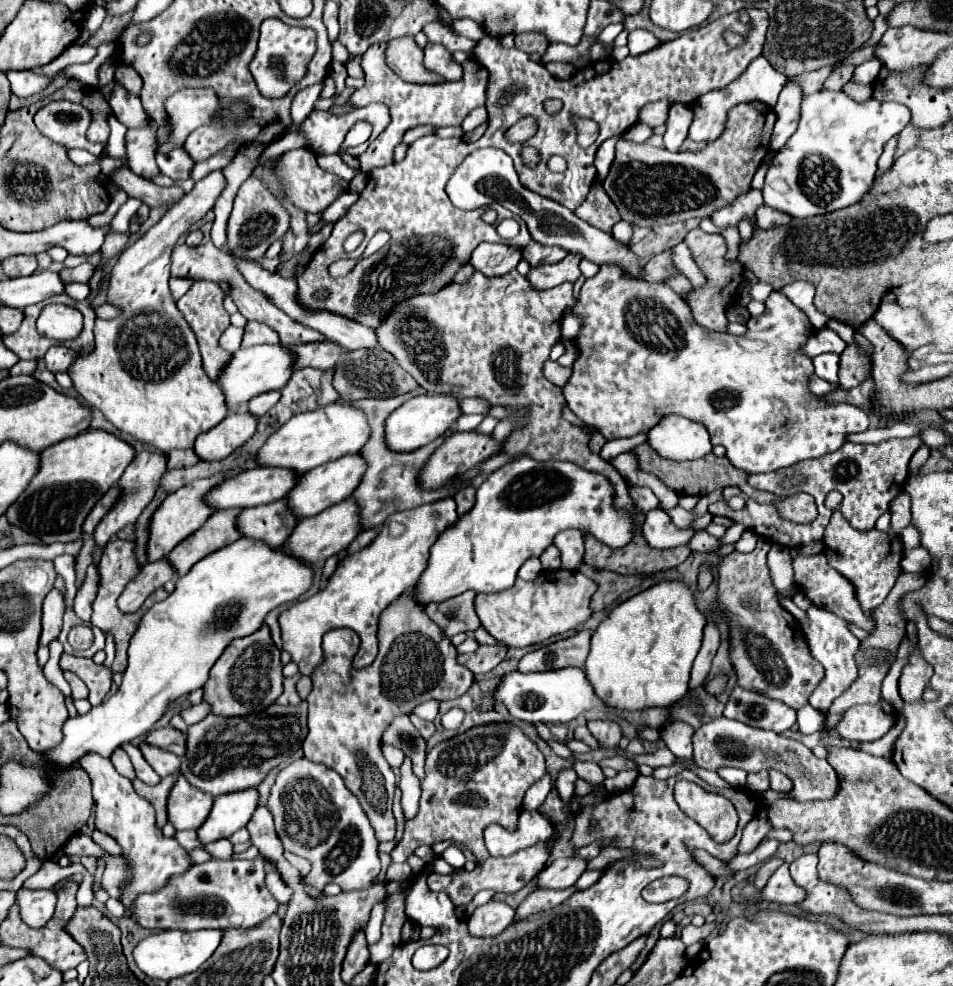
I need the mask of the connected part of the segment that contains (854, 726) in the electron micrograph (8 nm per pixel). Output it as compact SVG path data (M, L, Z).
M856 704L848 708L835 729L839 735L856 742L872 742L896 724L894 714L878 704Z

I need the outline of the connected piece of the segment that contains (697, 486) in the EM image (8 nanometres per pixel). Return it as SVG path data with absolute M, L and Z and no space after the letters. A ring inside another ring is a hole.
M644 444L636 446L630 452L634 452L640 470L658 476L670 490L674 490L678 494L684 494L684 496L706 496L712 490L720 490L720 488L728 486L728 466L730 466L730 486L738 486L738 488L746 486L748 472L740 470L740 468L734 468L726 456L718 458L710 452L696 462L670 462L670 460L658 458L658 454L654 454L654 450L650 450L650 446L644 446Z

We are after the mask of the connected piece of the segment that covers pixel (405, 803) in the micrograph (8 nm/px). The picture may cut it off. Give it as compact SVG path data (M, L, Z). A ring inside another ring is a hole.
M410 758L404 760L404 764L400 766L400 772L402 772L402 778L400 778L398 786L402 790L402 808L406 812L406 818L412 818L418 812L420 782L412 774L412 762L410 762Z

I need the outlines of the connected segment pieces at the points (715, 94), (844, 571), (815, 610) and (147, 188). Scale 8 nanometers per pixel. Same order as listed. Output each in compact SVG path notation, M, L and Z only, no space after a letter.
M758 56L754 58L748 68L734 80L730 82L726 88L720 88L720 90L710 90L708 94L702 94L700 98L696 98L692 104L690 104L690 110L694 114L692 118L692 124L690 124L690 140L694 142L714 142L722 136L722 132L726 130L726 120L728 120L728 112L730 108L742 104L742 102L764 102L768 106L774 106L776 104L776 98L784 86L788 78L784 74L780 74L778 70L772 68L772 64L764 58L764 56Z
M830 492L826 496L826 506L834 512L830 518L830 524L826 528L826 538L824 538L824 554L828 558L828 564L838 570L844 578L848 578L854 586L856 600L862 608L864 614L870 614L890 592L894 586L898 574L900 574L900 552L904 550L900 544L900 522L910 524L910 496L906 492L900 492L896 498L896 510L892 510L892 532L884 534L880 530L870 530L870 532L856 532L846 518L840 512L840 502L842 494L840 492Z
M810 606L806 610L806 620L800 622L802 636L806 638L806 644L810 648L812 658L816 658L824 666L824 678L810 694L808 702L816 710L828 710L832 700L840 696L858 676L858 666L855 661L855 654L858 651L860 640L848 629L849 622L838 618L836 614L830 614L828 610L822 610L818 606Z
M120 166L110 176L112 182L116 182L130 198L138 198L148 206L160 206L166 202L178 202L184 196L184 190L178 186L162 188L156 186L152 180L136 176L128 166Z

